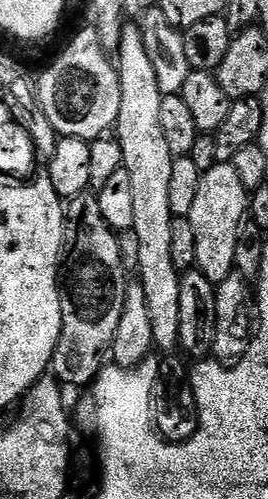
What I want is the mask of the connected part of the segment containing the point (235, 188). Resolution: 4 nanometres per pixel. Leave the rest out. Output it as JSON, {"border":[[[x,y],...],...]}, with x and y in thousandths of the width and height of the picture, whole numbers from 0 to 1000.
{"border":[[[810,329],[757,343],[720,425],[705,431],[720,467],[735,473],[731,535],[799,569],[836,565],[881,547],[877,507],[892,459],[929,429],[929,383],[899,369],[873,329]]]}

